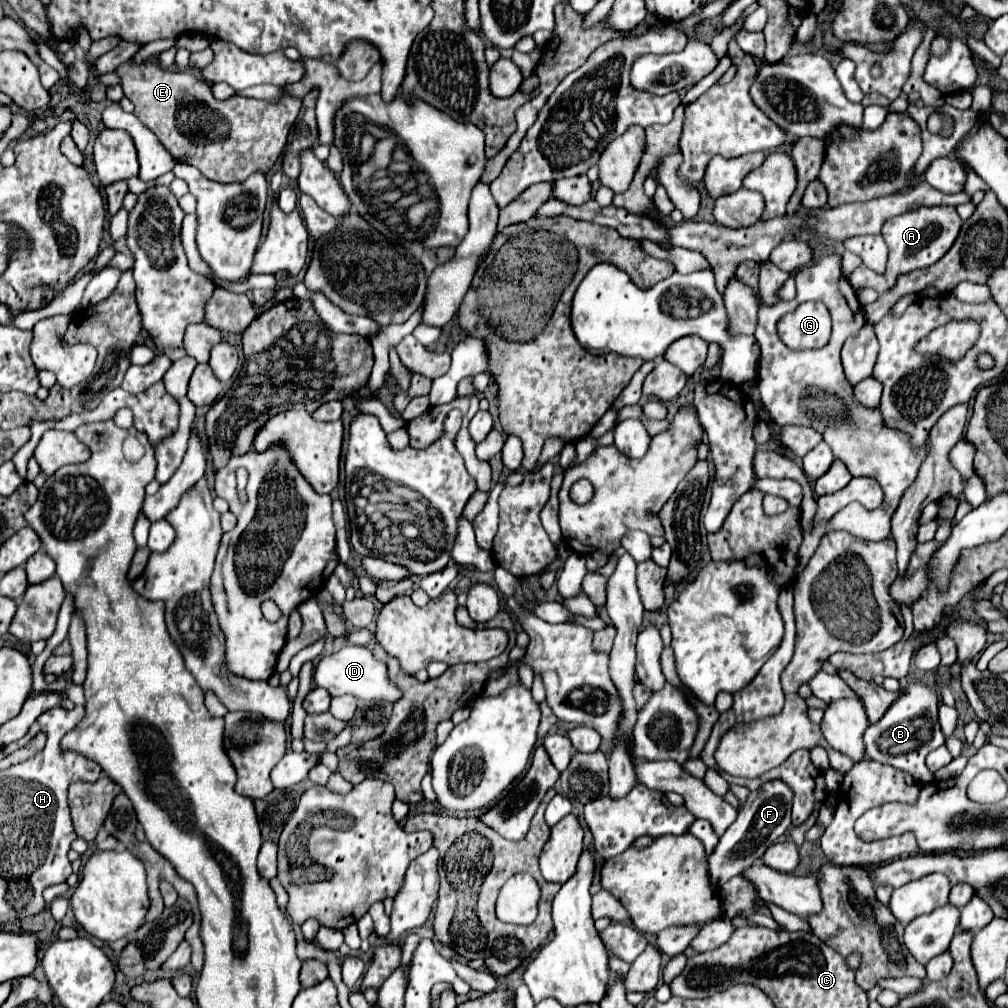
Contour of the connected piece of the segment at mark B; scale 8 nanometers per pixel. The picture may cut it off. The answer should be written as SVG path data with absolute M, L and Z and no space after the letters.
M910 681L906 685L906 691L894 701L894 705L890 705L884 717L866 729L864 735L866 755L878 763L894 765L910 773L920 785L928 785L930 781L934 781L934 775L928 771L924 759L930 751L934 751L946 741L938 723L938 707L940 707L938 691L934 691L922 681Z

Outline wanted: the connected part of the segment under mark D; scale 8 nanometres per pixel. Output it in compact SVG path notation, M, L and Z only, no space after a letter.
M346 645L338 653L322 657L320 663L314 669L314 681L316 681L318 687L328 689L332 697L350 693L350 695L354 695L358 699L374 701L374 703L382 703L382 701L396 703L398 697L402 697L402 691L388 677L386 663L378 661L374 657L374 653L372 653L372 649L358 647L358 645Z

